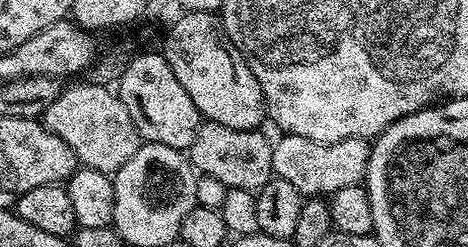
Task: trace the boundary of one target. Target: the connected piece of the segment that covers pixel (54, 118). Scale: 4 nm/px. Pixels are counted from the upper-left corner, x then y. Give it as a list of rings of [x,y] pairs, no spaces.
[[[72,85],[61,88],[58,99],[42,114],[42,123],[58,139],[62,139],[74,151],[81,166],[97,169],[112,175],[138,151],[142,144],[140,132],[130,119],[130,111],[120,102],[119,96],[109,86]]]

